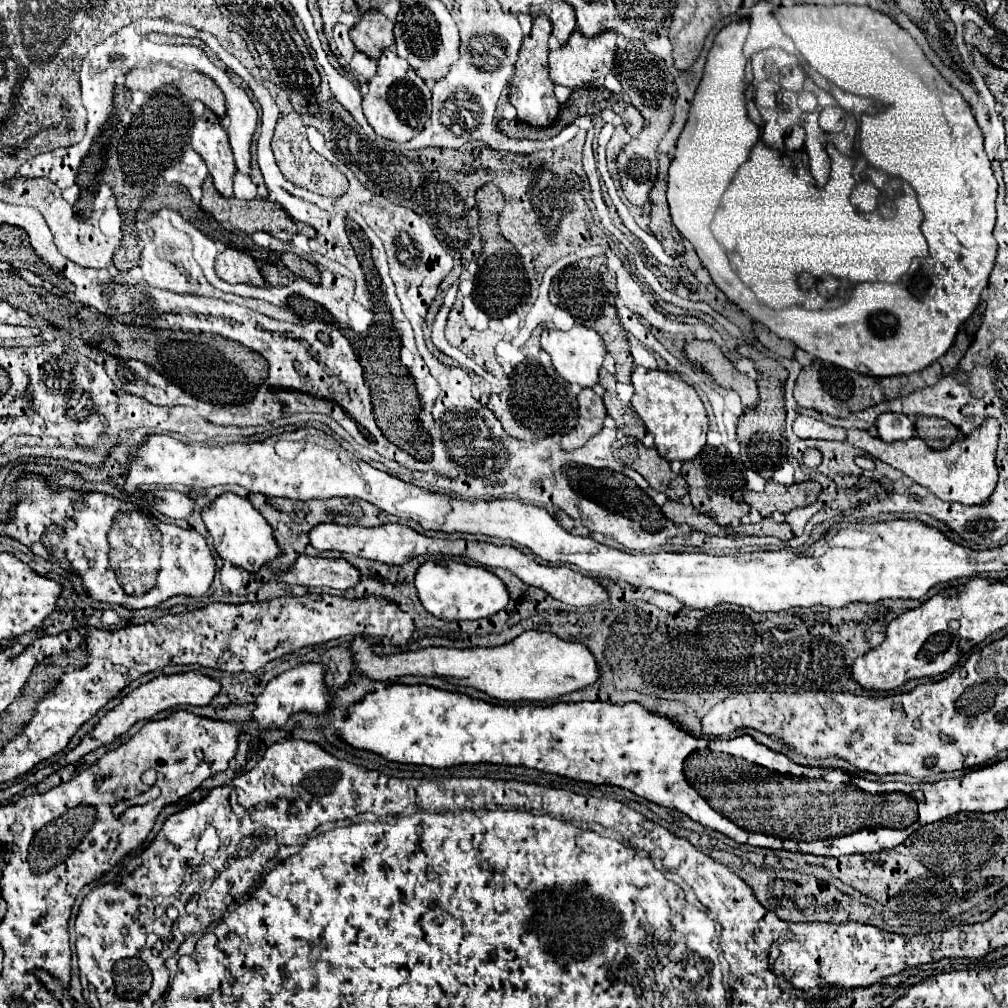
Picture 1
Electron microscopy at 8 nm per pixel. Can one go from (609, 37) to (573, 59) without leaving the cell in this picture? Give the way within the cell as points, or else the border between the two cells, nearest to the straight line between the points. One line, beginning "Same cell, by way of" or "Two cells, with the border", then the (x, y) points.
Same cell, by way of (591, 55)

